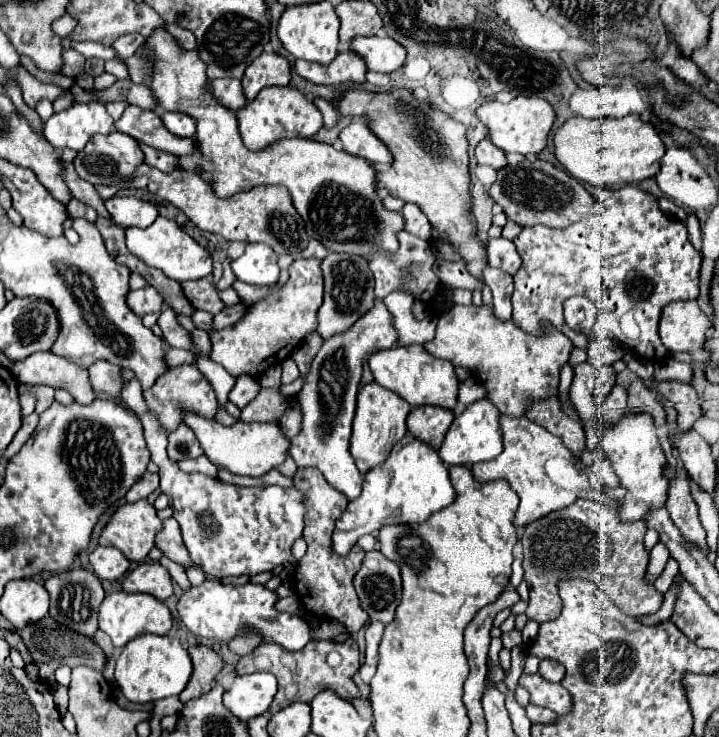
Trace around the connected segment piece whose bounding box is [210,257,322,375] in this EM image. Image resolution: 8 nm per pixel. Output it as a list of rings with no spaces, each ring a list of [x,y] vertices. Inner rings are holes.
[[[298,257],[290,265],[288,283],[280,291],[254,303],[248,315],[240,319],[236,325],[210,333],[212,341],[210,359],[214,363],[220,363],[228,373],[246,375],[264,373],[270,365],[290,357],[294,349],[300,345],[300,341],[318,327],[316,311],[320,305],[322,305],[320,259]]]

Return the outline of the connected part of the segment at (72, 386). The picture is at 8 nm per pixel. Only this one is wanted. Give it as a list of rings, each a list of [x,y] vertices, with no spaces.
[[[52,351],[28,355],[12,367],[12,373],[30,385],[52,385],[56,389],[68,389],[80,405],[90,405],[94,401],[86,369],[54,355]]]

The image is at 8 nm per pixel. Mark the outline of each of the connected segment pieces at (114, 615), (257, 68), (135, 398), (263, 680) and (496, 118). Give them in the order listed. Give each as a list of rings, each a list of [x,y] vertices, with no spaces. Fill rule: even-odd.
[[[110,593],[106,595],[106,599],[100,605],[100,613],[98,613],[98,623],[100,629],[112,639],[114,647],[124,647],[130,639],[138,637],[140,633],[154,633],[154,635],[166,635],[172,629],[172,615],[170,609],[154,599],[152,595],[146,593]]]
[[[262,51],[260,57],[256,57],[248,71],[242,77],[242,87],[246,93],[246,99],[252,101],[262,87],[272,85],[288,85],[290,81],[290,61],[274,51],[266,53]]]
[[[136,379],[122,383],[120,399],[142,419],[150,457],[160,467],[160,489],[170,495],[170,507],[174,509],[174,519],[180,523],[184,545],[190,557],[200,557],[204,573],[224,579],[256,575],[272,571],[276,565],[296,563],[290,547],[304,527],[304,503],[302,493],[296,491],[296,487],[238,487],[202,473],[184,473],[168,459],[166,433],[146,411],[142,387],[138,387]]]
[[[270,673],[238,675],[224,693],[224,707],[240,721],[264,715],[276,695],[276,677]]]
[[[514,97],[508,103],[486,101],[482,107],[478,107],[476,115],[490,129],[490,139],[498,149],[502,149],[504,153],[520,155],[540,153],[548,145],[548,135],[556,119],[554,107],[540,97]]]

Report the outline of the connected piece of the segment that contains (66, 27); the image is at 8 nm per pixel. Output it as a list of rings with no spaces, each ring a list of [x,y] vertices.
[[[62,15],[62,17],[52,21],[52,31],[58,37],[68,37],[74,31],[74,27],[76,27],[76,23],[74,23],[74,19],[70,15]]]

